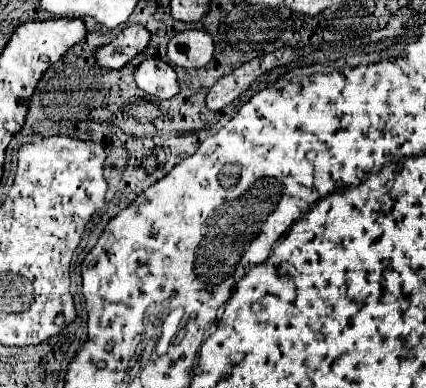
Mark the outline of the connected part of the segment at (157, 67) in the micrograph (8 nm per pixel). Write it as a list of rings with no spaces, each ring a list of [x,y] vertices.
[[[158,58],[144,60],[134,72],[138,88],[156,96],[156,98],[172,98],[180,92],[178,76],[174,68]]]

